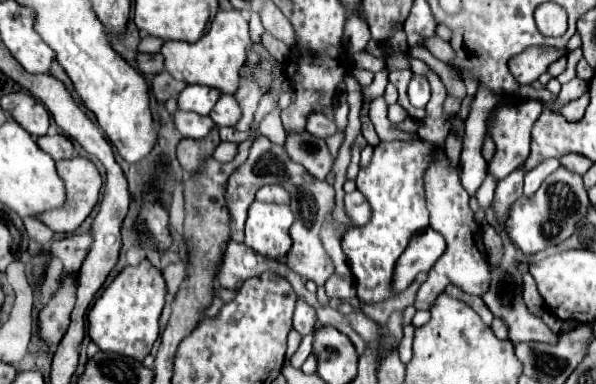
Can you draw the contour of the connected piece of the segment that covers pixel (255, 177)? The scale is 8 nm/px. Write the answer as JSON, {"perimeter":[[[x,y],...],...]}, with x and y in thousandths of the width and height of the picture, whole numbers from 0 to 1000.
{"perimeter":[[[435,354],[418,396],[418,411],[384,458],[381,474],[381,500],[378,500],[378,531],[388,557],[388,604],[408,604],[411,568],[414,568],[414,542],[428,521],[428,500],[441,479],[471,479],[485,505],[488,505],[488,547],[495,557],[495,583],[488,589],[488,620],[492,641],[485,651],[485,698],[498,708],[502,719],[525,729],[532,745],[545,745],[545,734],[559,714],[559,682],[545,661],[539,625],[535,625],[535,594],[559,531],[559,484],[552,484],[542,469],[532,469],[522,458],[505,427],[495,427],[482,401],[475,380],[455,375],[445,354]]]}

